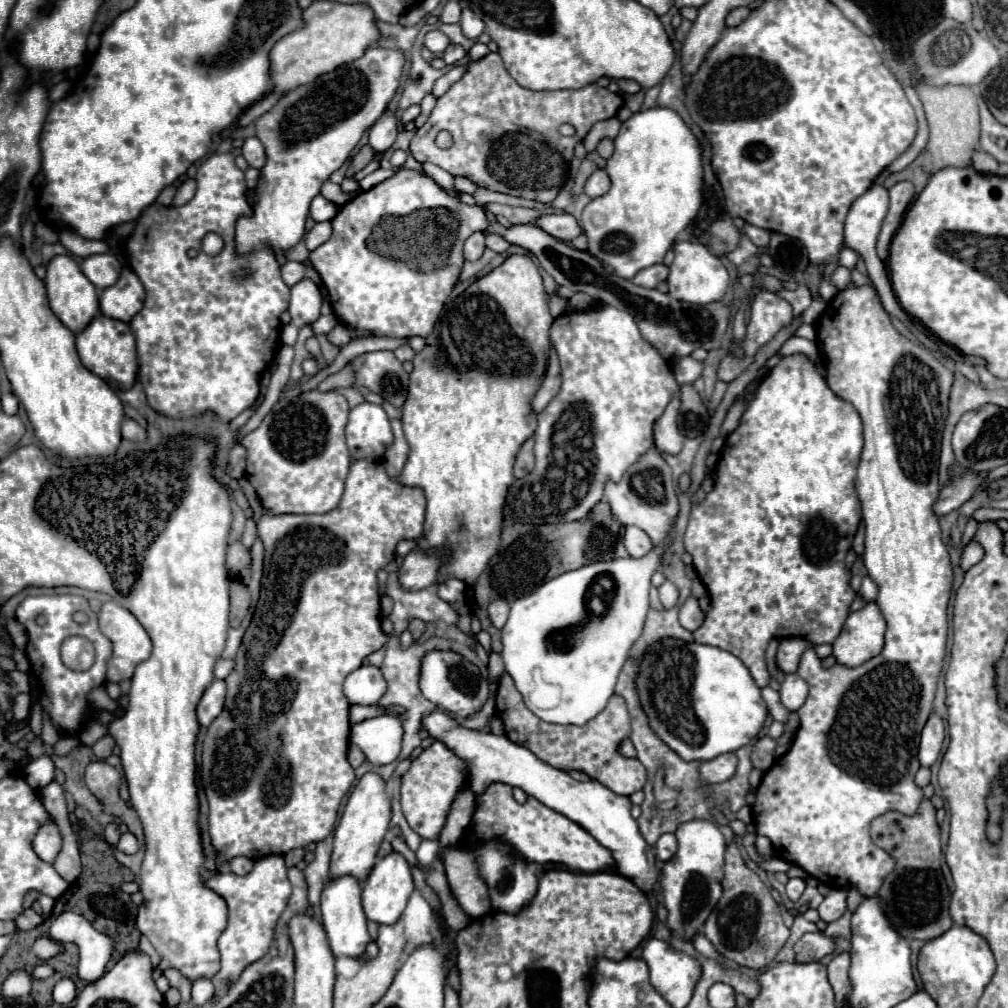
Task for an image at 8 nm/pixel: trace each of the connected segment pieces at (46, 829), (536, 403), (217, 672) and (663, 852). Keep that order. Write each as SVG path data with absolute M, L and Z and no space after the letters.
M54 822L42 826L34 838L34 852L48 864L54 864L58 852L62 848L62 836Z
M550 350L550 358L548 358L548 368L542 380L542 386L538 388L538 392L534 394L534 398L530 400L530 406L534 412L542 412L544 406L558 394L560 390L560 364L558 364L558 356L554 354L554 350Z
M218 658L218 660L216 660L216 666L214 666L214 678L224 680L224 678L230 674L230 670L232 670L232 668L234 668L234 660Z
M662 834L660 840L656 842L656 856L660 862L666 862L670 860L674 854L676 854L676 836L674 834Z

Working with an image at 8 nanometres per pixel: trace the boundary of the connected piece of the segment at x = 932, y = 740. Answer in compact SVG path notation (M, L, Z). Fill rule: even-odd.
M932 712L924 730L922 730L922 740L920 740L920 750L918 750L918 758L922 766L932 766L942 750L946 738L946 726L944 720Z

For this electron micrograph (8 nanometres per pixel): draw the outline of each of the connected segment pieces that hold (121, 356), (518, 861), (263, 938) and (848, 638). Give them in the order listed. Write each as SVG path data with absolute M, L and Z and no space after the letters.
M98 314L80 334L76 334L76 348L82 364L102 380L118 382L124 388L130 388L134 384L138 372L138 358L134 334L126 322L116 322L114 318L104 318L104 314Z
M488 842L478 846L476 850L476 860L480 866L480 876L488 886L488 894L492 900L494 910L504 910L504 912L518 912L524 904L528 904L538 888L538 876L542 874L540 864L528 864L520 856L516 856L510 846L500 844L500 842Z
M264 856L254 862L254 870L248 876L236 876L232 872L218 872L212 878L204 880L204 884L220 894L228 904L228 926L218 938L220 950L220 970L212 976L214 984L214 1000L224 996L224 990L240 978L240 974L252 962L260 960L272 948L274 928L290 900L290 882L286 878L286 866L282 856Z
M866 602L858 612L850 612L834 648L834 658L846 666L860 666L882 652L886 622L876 602Z

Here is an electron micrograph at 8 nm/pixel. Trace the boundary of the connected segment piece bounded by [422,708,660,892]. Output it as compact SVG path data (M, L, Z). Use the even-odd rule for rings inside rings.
M440 708L432 710L422 718L422 730L426 730L430 738L448 746L458 758L462 758L468 764L468 782L474 794L482 794L492 782L522 788L528 796L564 814L566 818L582 826L588 834L592 834L604 848L612 852L618 872L630 878L642 892L652 892L656 888L660 880L660 868L656 866L656 856L652 854L652 848L644 840L638 822L630 816L632 804L628 796L614 794L596 780L576 782L568 772L548 766L546 762L536 758L528 748L510 742L506 736L464 728Z

